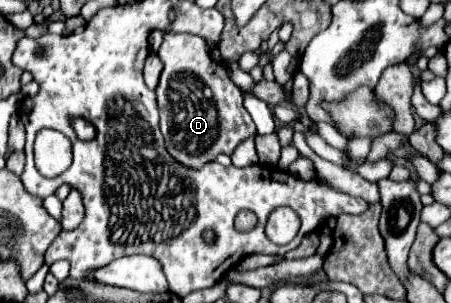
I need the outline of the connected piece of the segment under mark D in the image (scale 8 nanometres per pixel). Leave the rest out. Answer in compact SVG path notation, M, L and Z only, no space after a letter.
M164 32L162 46L156 54L164 64L156 88L156 98L160 108L160 130L166 142L166 150L168 154L172 154L176 162L184 164L186 168L202 168L204 164L212 162L218 154L230 156L238 144L242 144L246 138L256 134L254 122L242 104L244 92L232 84L232 80L226 74L226 66L210 58L210 48L206 46L204 38L194 34Z

